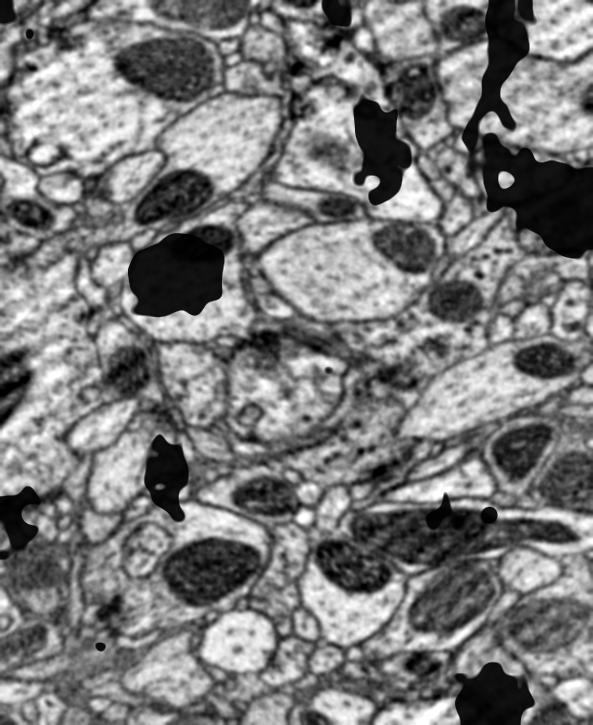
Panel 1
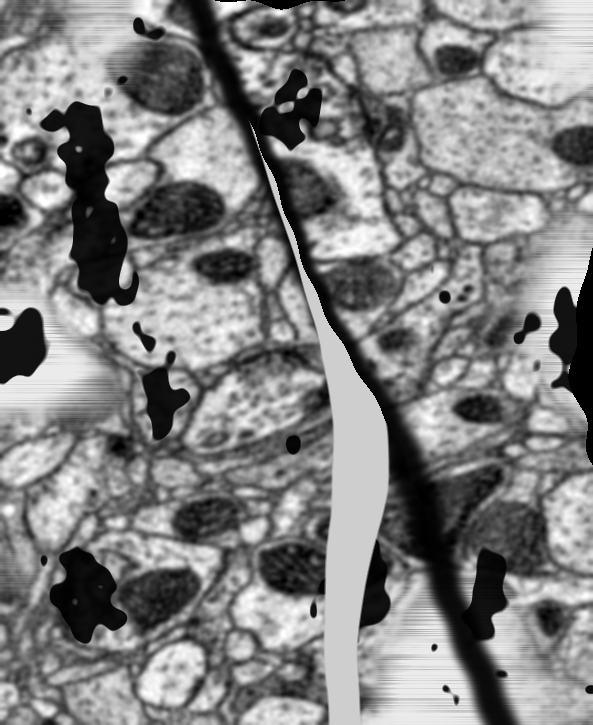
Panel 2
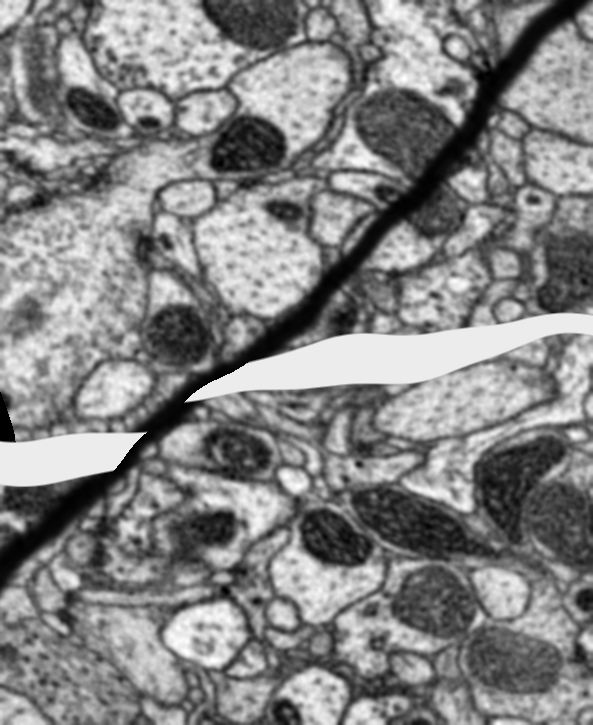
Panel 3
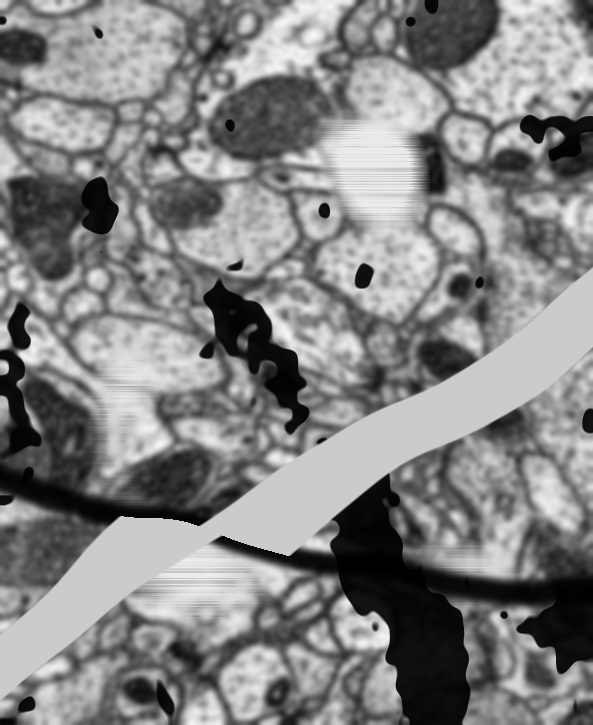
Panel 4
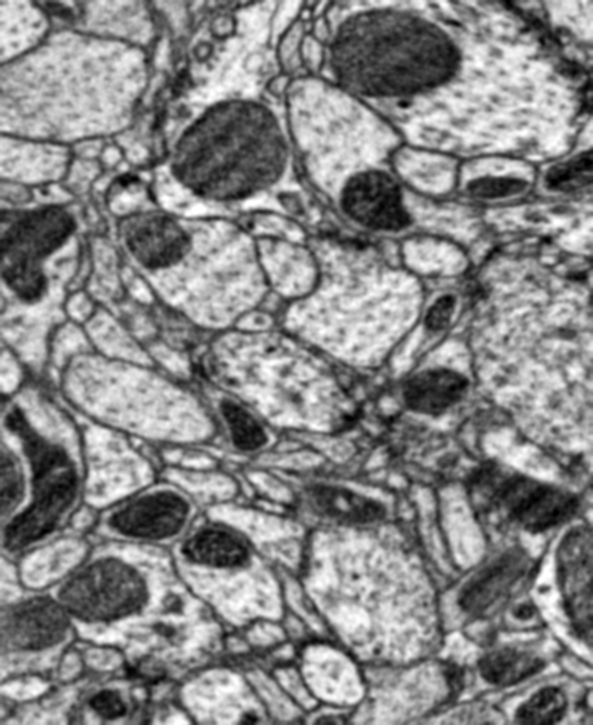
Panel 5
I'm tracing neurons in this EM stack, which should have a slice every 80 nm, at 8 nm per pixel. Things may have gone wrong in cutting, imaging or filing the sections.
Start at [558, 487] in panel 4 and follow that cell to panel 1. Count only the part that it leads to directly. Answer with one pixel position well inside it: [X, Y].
[104, 427]

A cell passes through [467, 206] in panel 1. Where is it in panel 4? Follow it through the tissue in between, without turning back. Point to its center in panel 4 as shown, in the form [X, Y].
[160, 167]

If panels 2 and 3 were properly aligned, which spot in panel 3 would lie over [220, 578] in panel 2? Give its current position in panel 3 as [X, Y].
[265, 526]

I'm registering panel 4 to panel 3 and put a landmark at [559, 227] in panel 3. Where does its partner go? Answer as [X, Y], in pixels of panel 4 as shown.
[66, 185]

